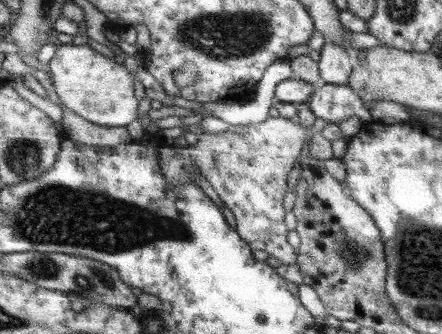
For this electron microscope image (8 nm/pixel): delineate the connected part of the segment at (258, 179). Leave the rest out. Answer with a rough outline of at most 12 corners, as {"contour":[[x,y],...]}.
{"contour":[[269,116],[156,145],[171,188],[208,180],[252,251],[292,265],[284,194],[308,128]]}

